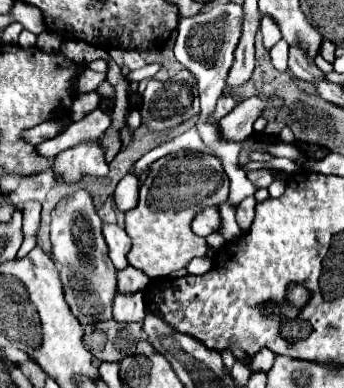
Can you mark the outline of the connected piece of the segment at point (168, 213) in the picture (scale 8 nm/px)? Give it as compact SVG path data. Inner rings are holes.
M181 151L151 163L151 179L141 185L139 205L125 213L125 231L133 239L127 255L129 263L147 277L167 277L183 269L193 257L207 257L209 247L203 237L191 231L191 219L209 205L219 205L229 195L227 175L219 159Z

